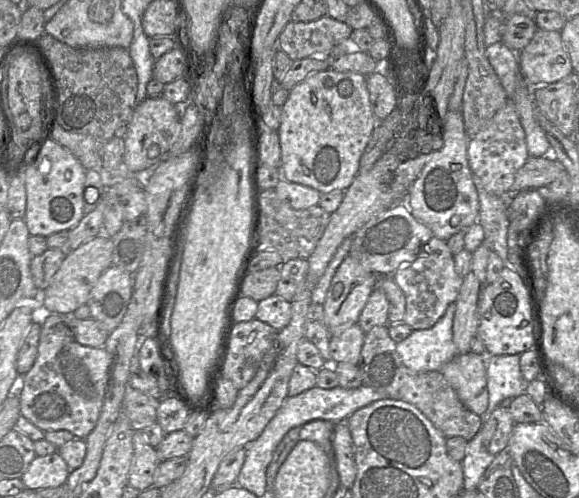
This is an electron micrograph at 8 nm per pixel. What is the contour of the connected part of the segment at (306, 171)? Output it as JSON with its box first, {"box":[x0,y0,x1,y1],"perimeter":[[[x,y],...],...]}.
{"box":[278,69,377,193],"perimeter":[[[332,69],[310,74],[289,91],[288,98],[282,106],[278,129],[282,177],[289,182],[311,187],[320,193],[346,191],[358,174],[360,158],[377,123],[365,75],[337,72]]]}

